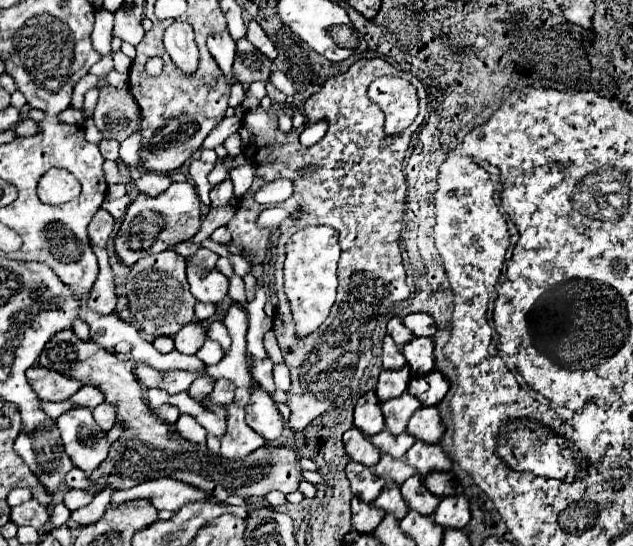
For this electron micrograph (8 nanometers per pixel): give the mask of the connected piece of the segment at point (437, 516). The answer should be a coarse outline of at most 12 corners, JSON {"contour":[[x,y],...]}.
{"contour":[[465,496],[443,498],[433,514],[443,528],[463,528],[471,518]]}

